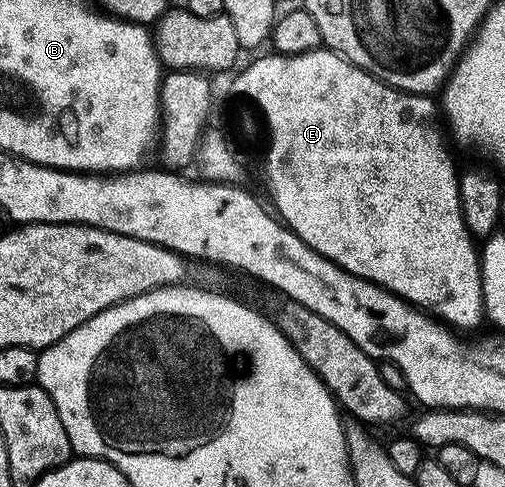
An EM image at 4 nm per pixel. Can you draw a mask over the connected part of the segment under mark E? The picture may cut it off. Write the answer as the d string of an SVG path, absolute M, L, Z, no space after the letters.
M323 47L312 51L308 55L296 55L295 57L279 57L269 55L254 61L239 76L233 78L232 83L242 93L250 93L254 101L262 101L262 109L269 113L270 123L274 126L274 150L270 155L269 174L264 178L266 189L274 200L273 208L277 216L312 251L319 253L332 264L339 265L344 272L359 277L362 281L370 281L373 285L379 285L407 301L415 309L425 311L429 316L453 327L455 330L478 329L487 320L486 304L484 303L484 287L482 286L482 259L476 239L468 231L468 223L464 219L462 210L462 182L460 180L460 168L454 162L450 154L451 146L442 142L442 133L438 130L438 117L440 121L440 109L434 105L429 96L407 95L399 89L393 89L390 85L384 85L377 81L370 73L365 73L360 67L356 67L346 60L341 53L332 53Z

